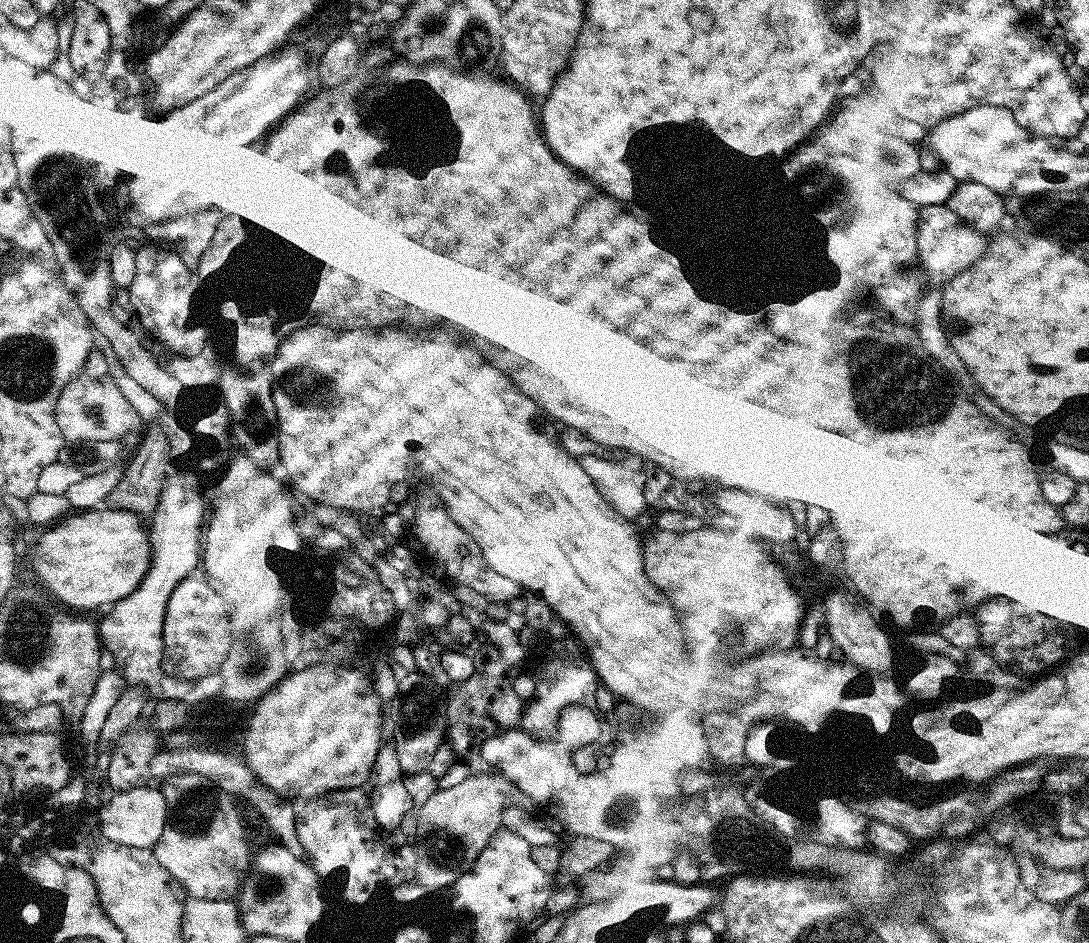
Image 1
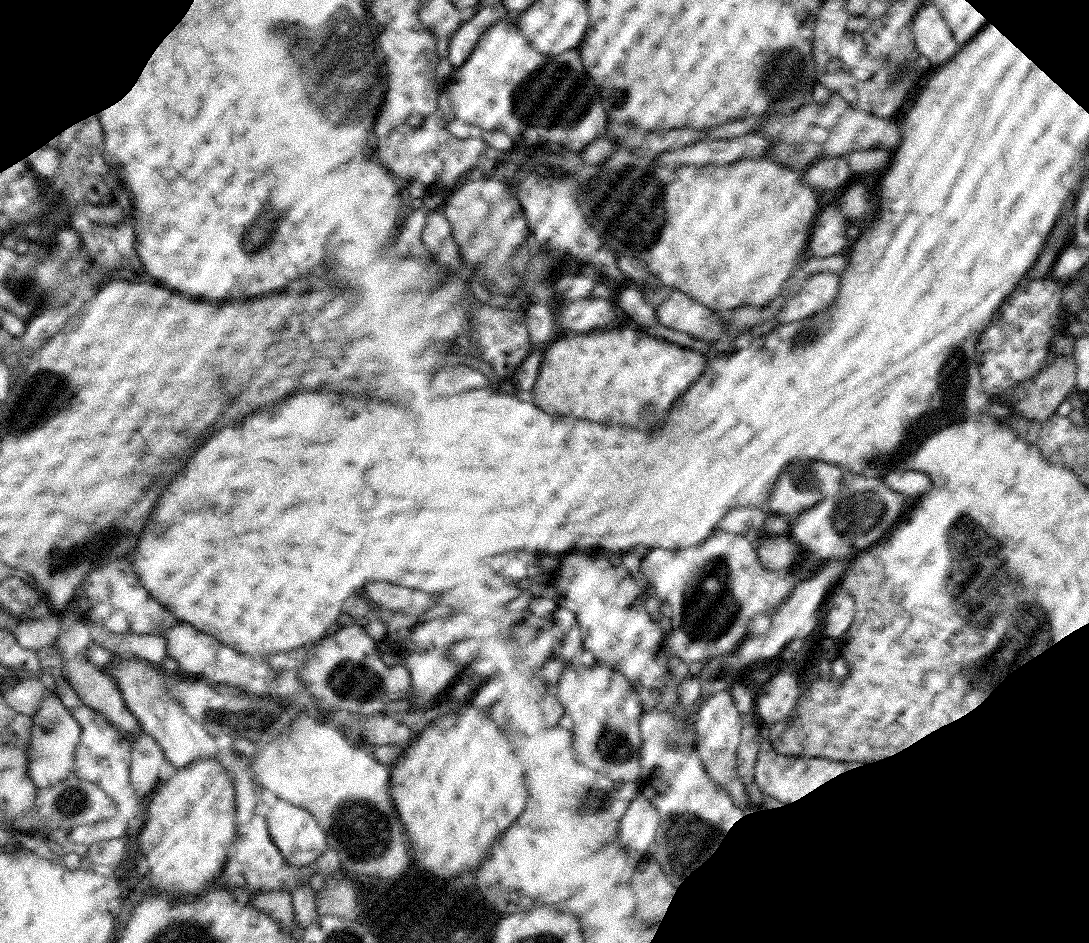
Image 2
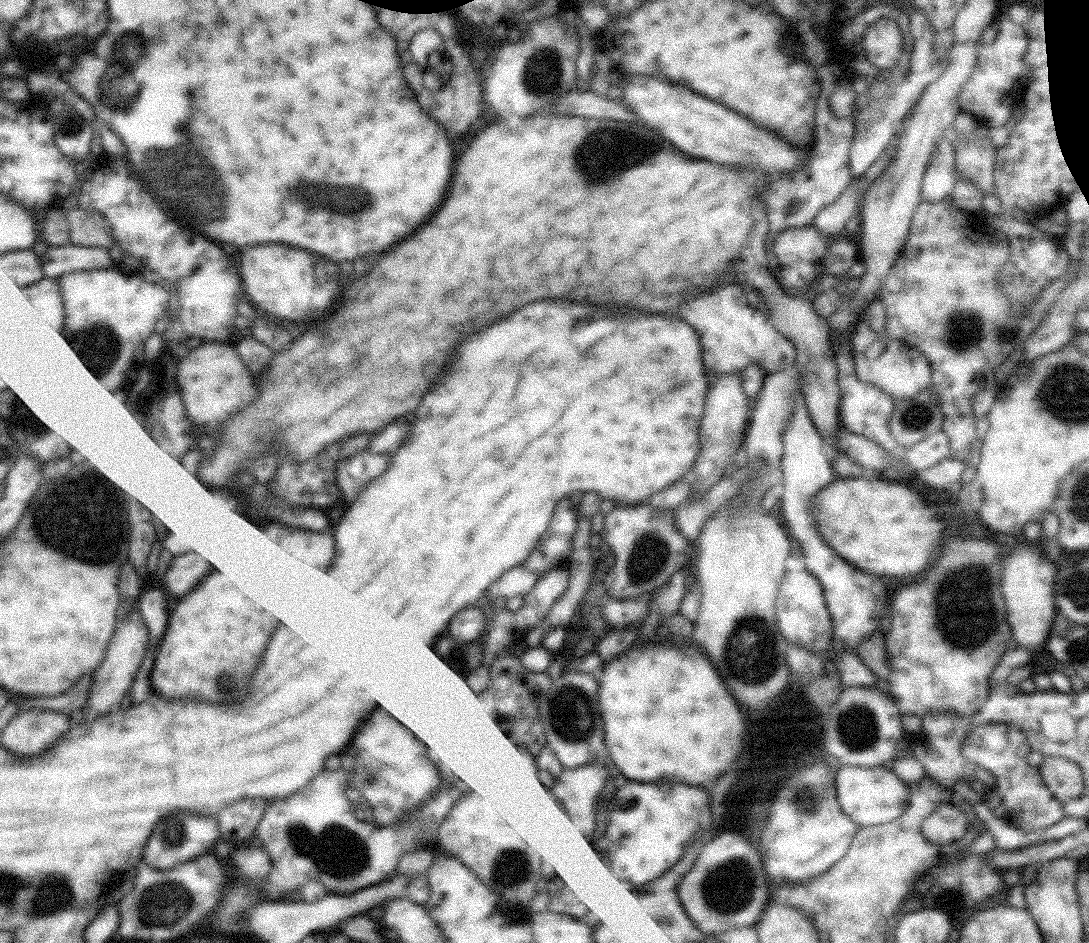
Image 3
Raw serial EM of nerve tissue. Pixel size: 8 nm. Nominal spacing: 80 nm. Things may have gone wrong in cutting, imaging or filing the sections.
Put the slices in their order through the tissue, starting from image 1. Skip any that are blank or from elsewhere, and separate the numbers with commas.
1, 3, 2

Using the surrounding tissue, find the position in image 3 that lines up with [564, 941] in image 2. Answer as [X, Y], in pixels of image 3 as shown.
[700, 895]

